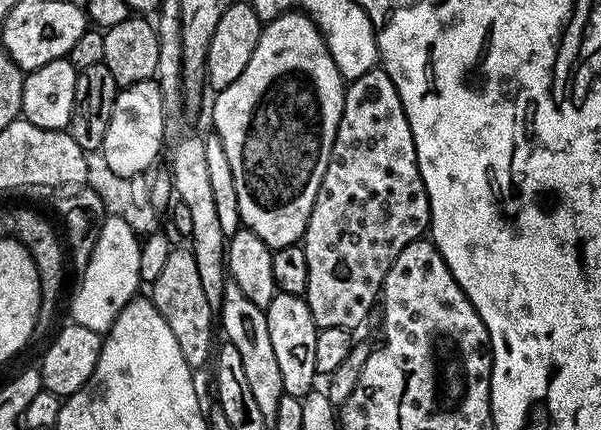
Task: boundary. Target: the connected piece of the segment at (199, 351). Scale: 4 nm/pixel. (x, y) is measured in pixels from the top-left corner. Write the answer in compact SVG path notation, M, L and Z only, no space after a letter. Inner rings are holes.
M175 247L170 250L168 259L163 269L160 270L159 277L152 280L152 291L149 298L156 309L159 310L164 320L171 326L171 333L175 334L175 339L179 342L179 349L183 352L184 360L193 370L200 370L208 357L213 353L213 329L215 323L215 311L207 301L207 295L200 284L199 269L196 268L194 255L190 248Z

